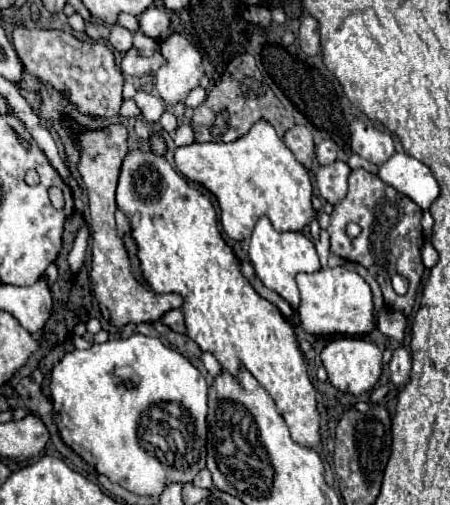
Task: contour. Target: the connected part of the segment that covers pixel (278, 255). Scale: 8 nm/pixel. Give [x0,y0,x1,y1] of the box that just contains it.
[248,216,320,310]

